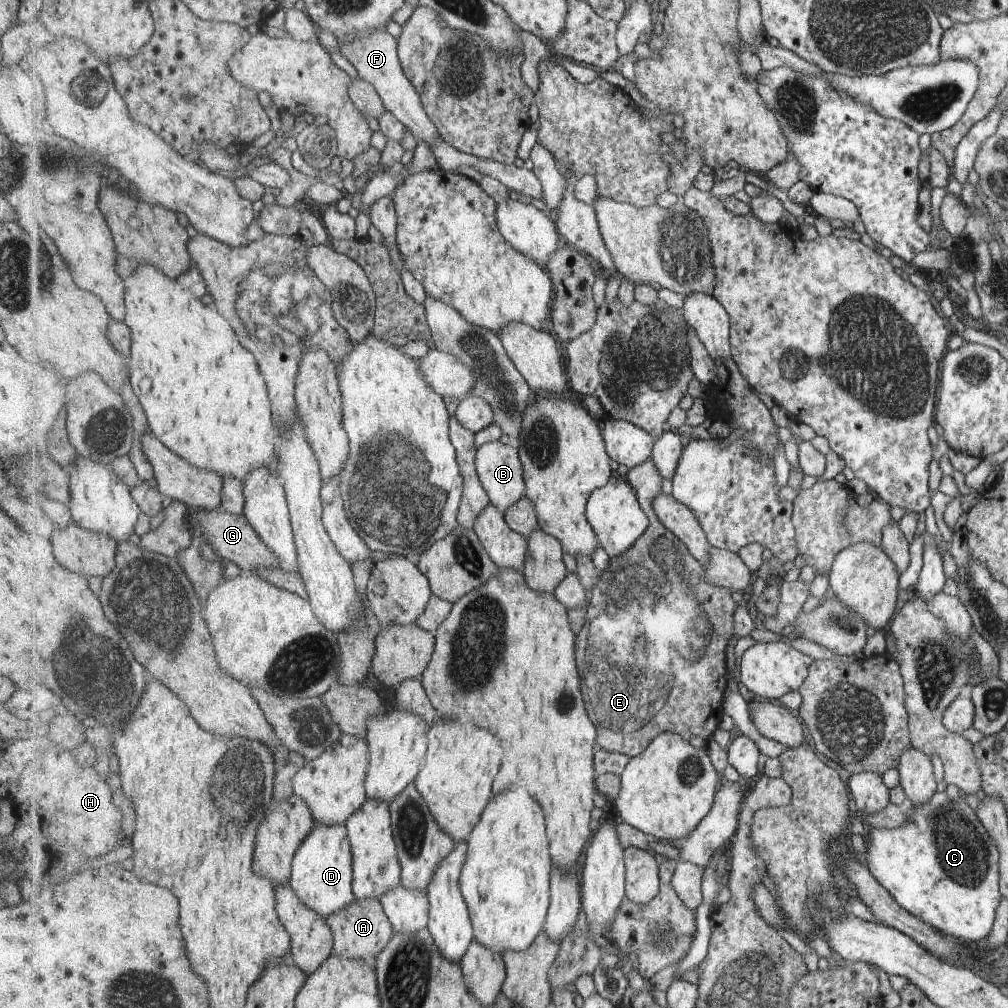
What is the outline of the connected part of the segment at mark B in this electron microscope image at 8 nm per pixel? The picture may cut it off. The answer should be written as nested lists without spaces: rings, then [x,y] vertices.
[[[499,441],[478,446],[476,469],[490,502],[502,513],[525,496],[524,464],[517,447]]]

